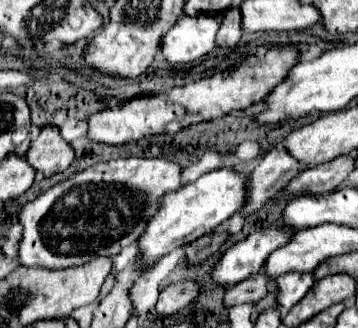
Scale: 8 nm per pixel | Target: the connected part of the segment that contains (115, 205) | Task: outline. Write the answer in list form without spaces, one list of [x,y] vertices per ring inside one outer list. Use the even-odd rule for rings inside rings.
[[[116,159],[108,163],[96,163],[84,171],[74,173],[62,183],[54,185],[46,193],[38,195],[34,201],[26,203],[18,215],[24,225],[22,241],[20,241],[20,265],[42,265],[46,269],[66,269],[72,265],[84,265],[98,255],[114,257],[126,245],[140,239],[144,233],[144,225],[152,219],[152,213],[160,209],[160,197],[180,189],[182,183],[182,167],[172,159]]]

